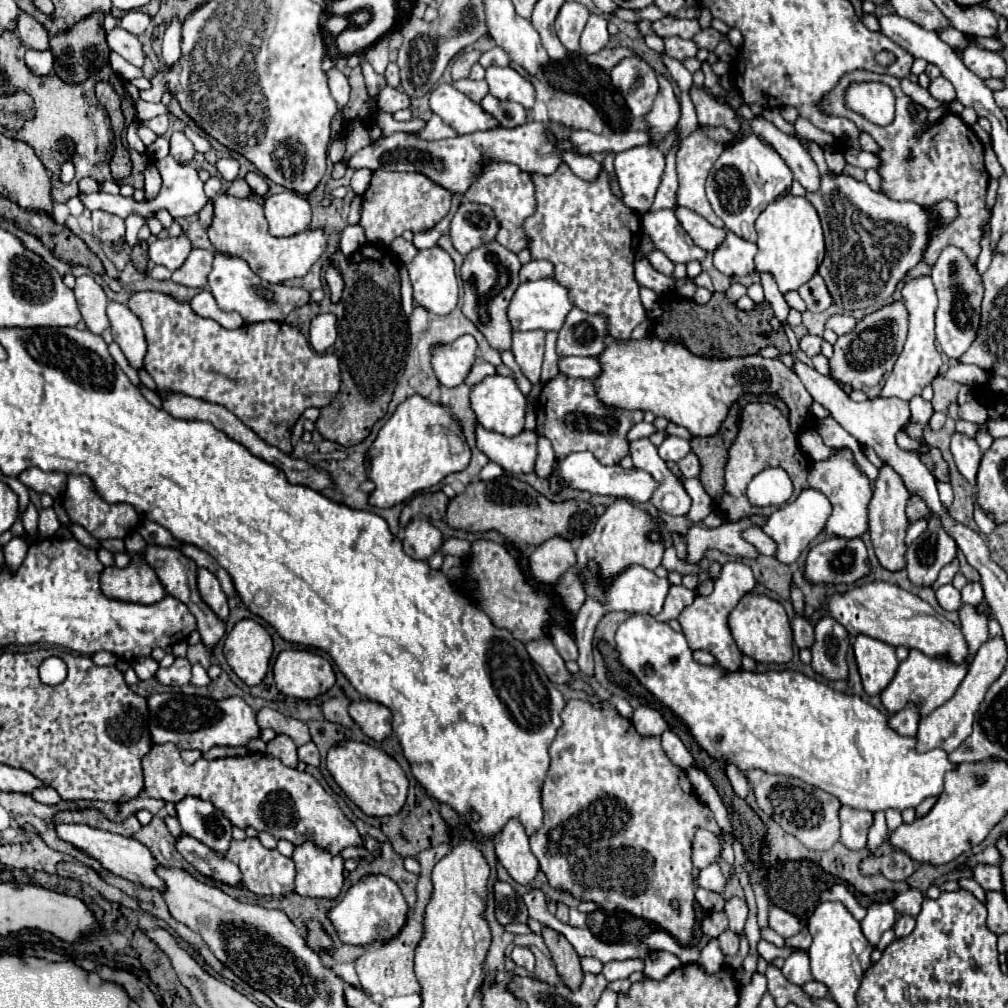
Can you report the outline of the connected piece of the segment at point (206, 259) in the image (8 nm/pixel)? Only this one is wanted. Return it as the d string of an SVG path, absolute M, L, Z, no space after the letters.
M193 249L191 255L187 257L185 265L181 269L173 271L171 281L185 285L185 287L205 287L211 265L213 265L213 251Z

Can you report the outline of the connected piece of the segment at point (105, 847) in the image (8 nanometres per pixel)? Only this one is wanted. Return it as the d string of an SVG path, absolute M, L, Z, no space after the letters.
M63 823L57 825L57 833L63 841L69 841L77 849L81 849L87 855L91 855L93 859L97 859L111 873L125 877L133 883L139 883L147 889L157 889L157 891L165 889L165 881L161 881L161 877L155 873L155 869L159 867L159 861L153 857L153 853L145 845L141 845L133 837L123 837L123 835L101 831L101 829L91 829L87 825L63 825Z

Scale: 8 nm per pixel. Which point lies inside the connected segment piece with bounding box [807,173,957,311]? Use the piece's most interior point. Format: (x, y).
(872, 241)

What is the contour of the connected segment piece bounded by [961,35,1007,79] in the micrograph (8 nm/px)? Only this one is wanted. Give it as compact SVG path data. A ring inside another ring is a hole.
M967 35L967 49L961 51L961 57L963 57L965 67L971 69L977 77L1005 79L1007 67L1005 67L1003 57L999 53L993 53L993 51L979 47L975 41L975 35Z

